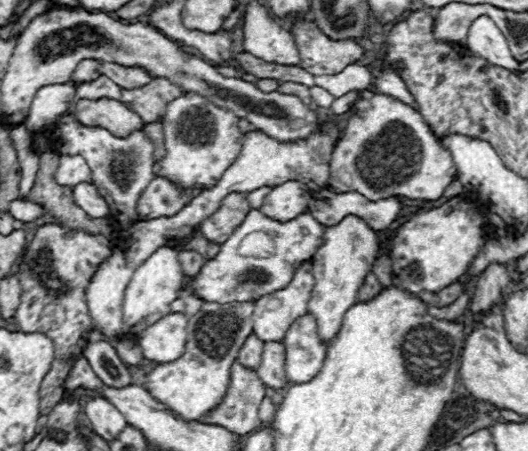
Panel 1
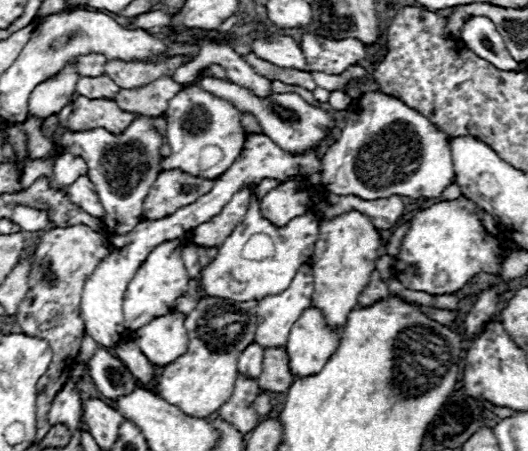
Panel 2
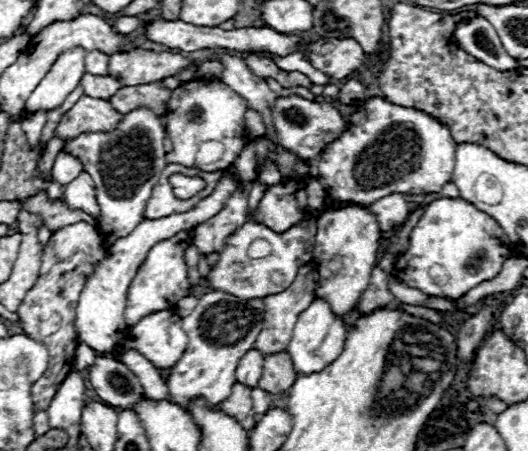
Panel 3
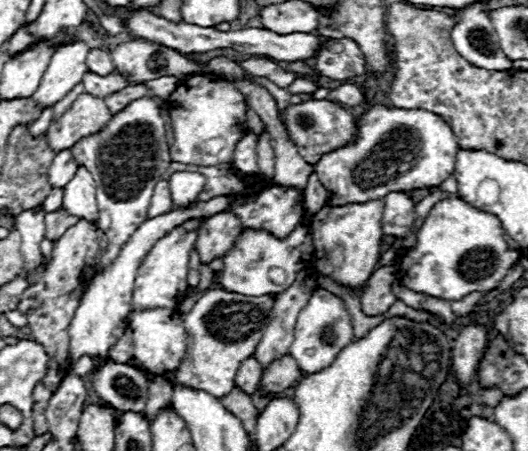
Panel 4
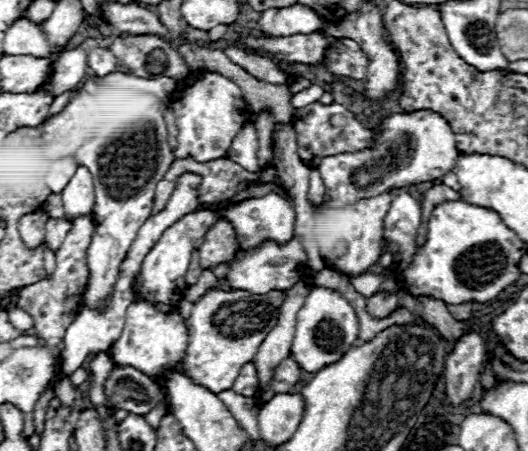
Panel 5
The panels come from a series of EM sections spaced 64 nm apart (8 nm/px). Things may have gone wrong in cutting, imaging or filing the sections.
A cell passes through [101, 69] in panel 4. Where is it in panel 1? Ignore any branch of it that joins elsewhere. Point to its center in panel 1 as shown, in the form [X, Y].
[87, 71]

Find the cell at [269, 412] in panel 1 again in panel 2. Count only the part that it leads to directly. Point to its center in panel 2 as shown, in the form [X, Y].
[263, 405]

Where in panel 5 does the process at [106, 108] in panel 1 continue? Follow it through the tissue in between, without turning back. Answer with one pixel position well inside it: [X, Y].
[62, 135]

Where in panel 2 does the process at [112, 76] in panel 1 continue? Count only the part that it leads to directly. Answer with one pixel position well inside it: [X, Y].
[128, 75]

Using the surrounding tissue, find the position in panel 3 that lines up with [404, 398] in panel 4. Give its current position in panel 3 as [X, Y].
[404, 398]

